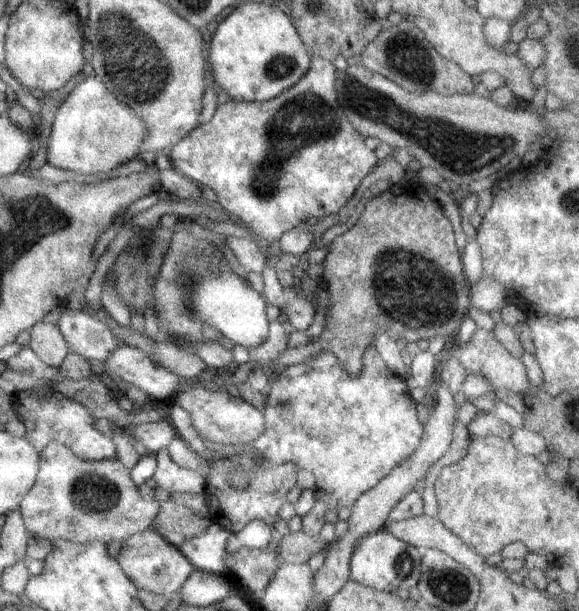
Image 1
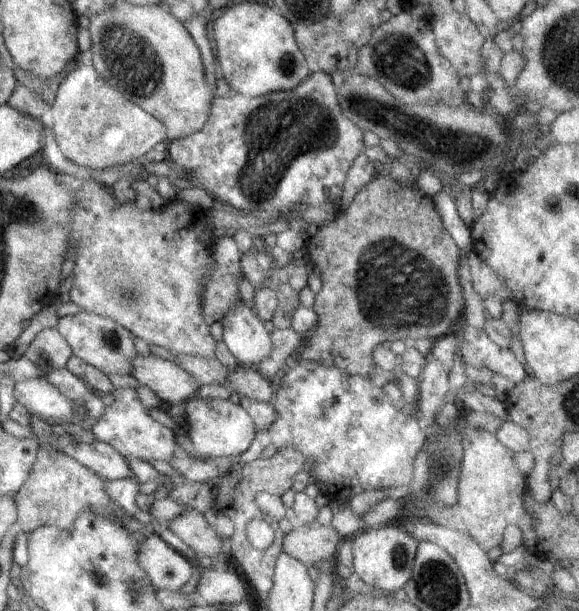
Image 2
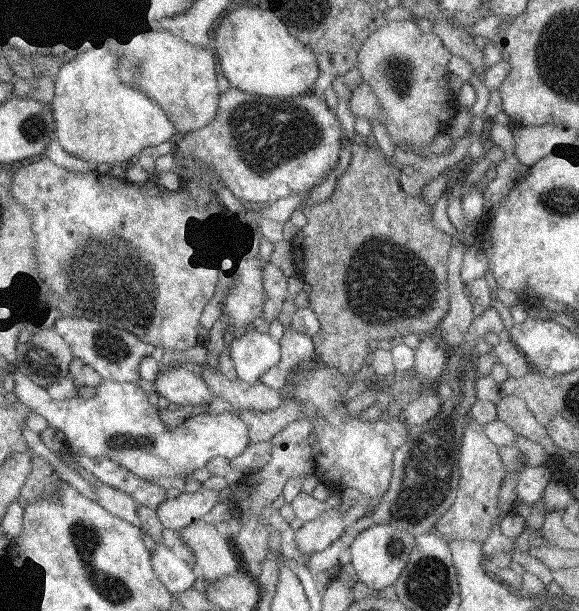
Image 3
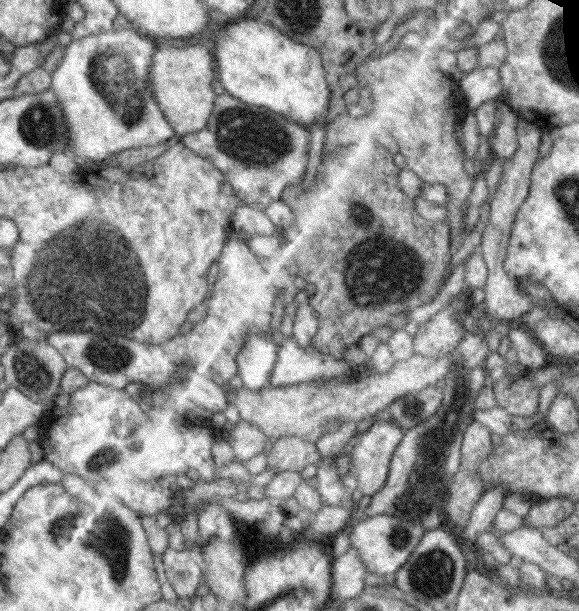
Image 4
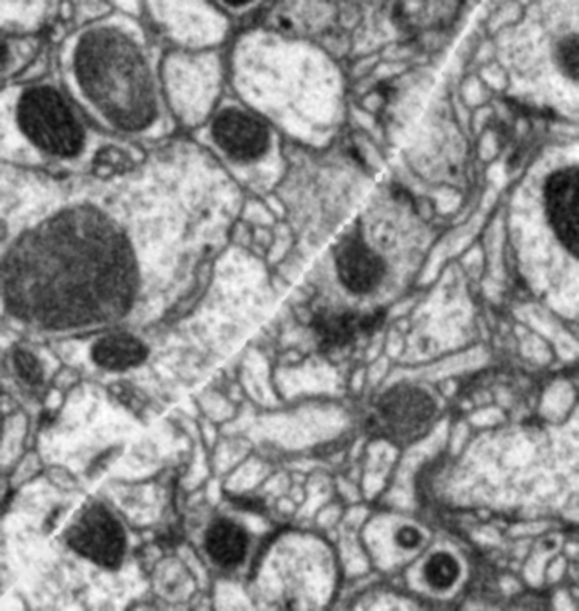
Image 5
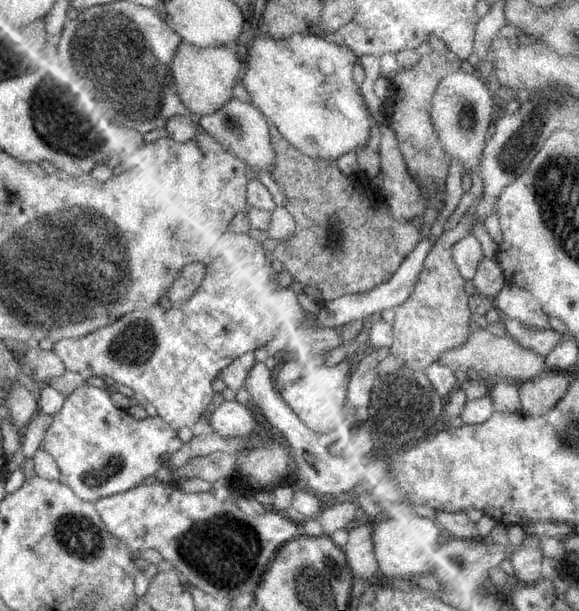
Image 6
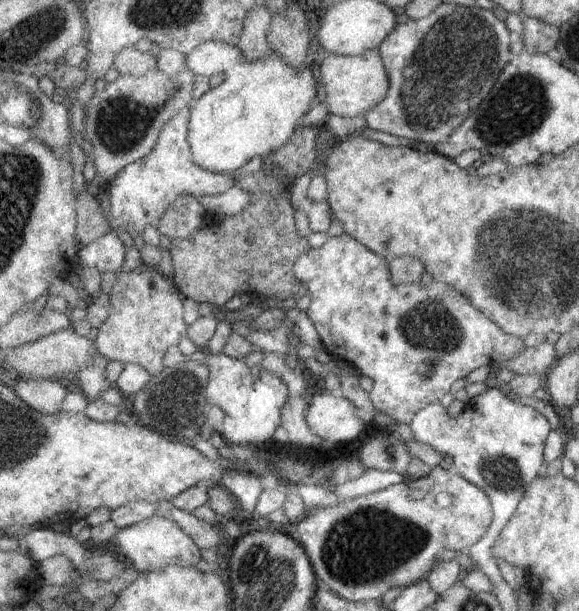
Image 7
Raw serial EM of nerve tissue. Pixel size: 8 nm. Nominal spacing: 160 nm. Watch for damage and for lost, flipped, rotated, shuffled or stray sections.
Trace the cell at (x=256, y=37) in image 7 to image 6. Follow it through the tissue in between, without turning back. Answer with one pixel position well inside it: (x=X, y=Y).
(x=337, y=13)

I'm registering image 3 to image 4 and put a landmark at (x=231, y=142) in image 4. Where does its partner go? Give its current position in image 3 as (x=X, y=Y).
(x=236, y=136)

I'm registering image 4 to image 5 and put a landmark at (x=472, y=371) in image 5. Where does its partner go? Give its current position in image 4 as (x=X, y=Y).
(x=474, y=369)

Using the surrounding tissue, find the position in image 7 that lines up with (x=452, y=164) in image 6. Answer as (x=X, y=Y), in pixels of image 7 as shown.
(x=122, y=169)

